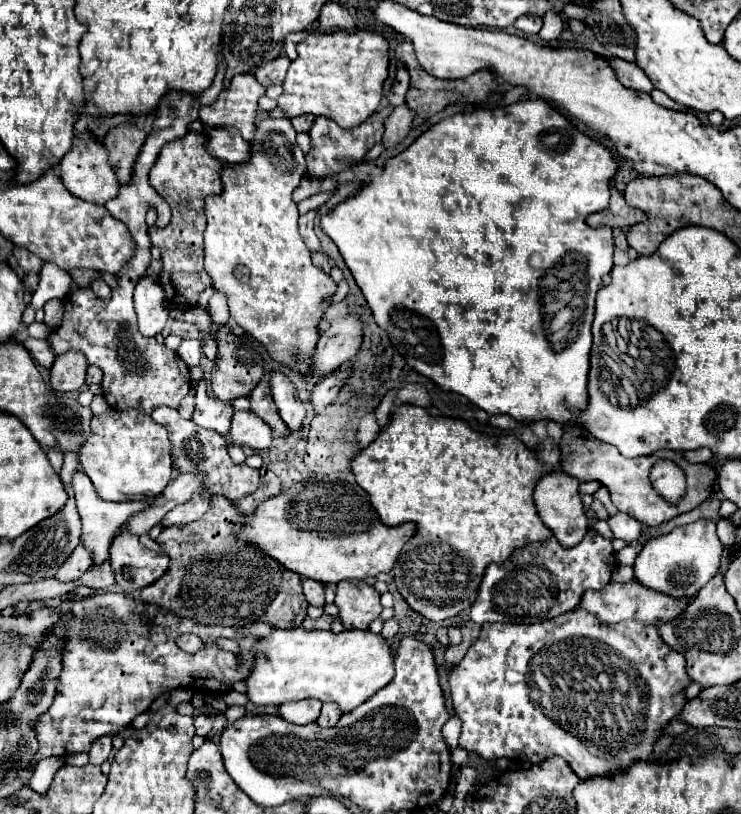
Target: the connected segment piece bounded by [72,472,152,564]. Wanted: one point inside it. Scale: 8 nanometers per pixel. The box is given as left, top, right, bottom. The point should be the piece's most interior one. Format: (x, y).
(100, 518)

